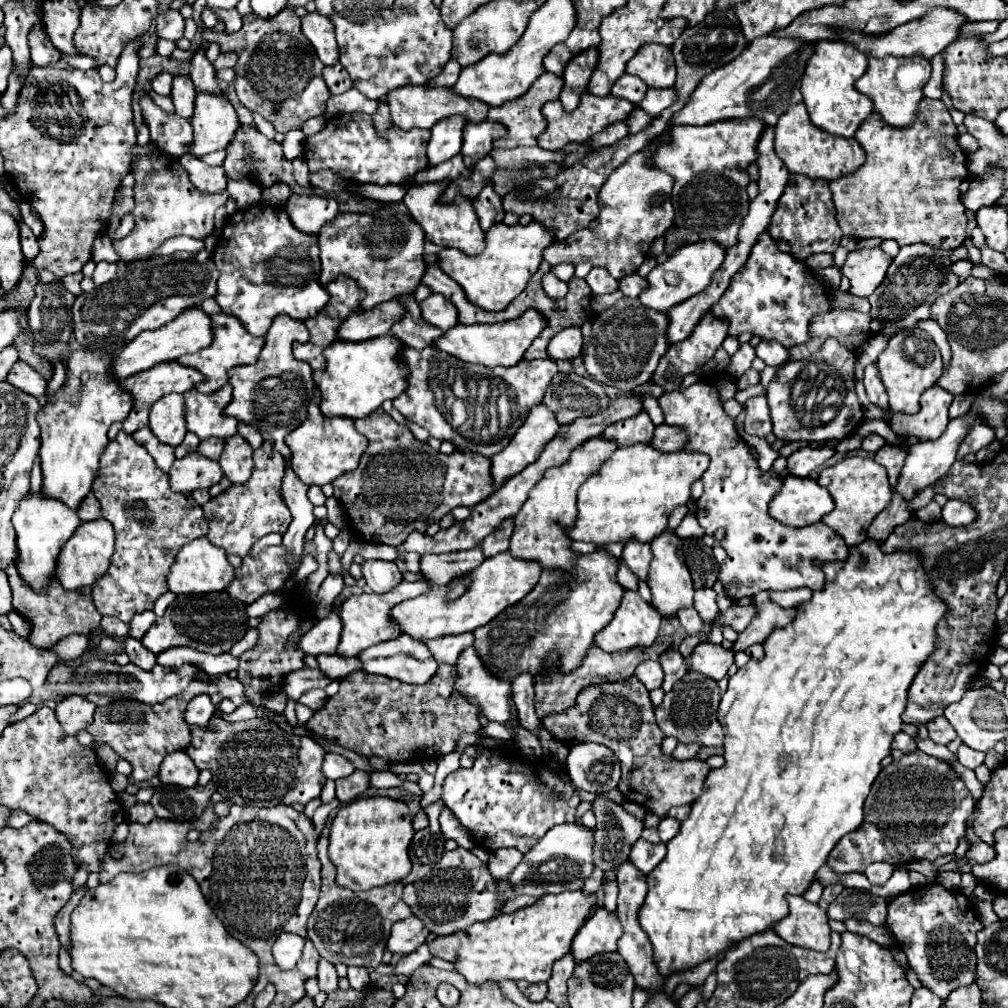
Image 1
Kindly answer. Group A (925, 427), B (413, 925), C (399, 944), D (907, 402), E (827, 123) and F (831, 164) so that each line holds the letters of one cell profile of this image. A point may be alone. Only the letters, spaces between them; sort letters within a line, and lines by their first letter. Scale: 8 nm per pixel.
A
B C
D
E
F

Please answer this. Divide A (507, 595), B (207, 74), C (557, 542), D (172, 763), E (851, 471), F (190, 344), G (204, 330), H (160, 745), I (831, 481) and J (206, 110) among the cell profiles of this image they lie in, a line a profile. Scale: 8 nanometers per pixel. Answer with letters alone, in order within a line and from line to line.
A
B
C
D
E I
F G
H
J

